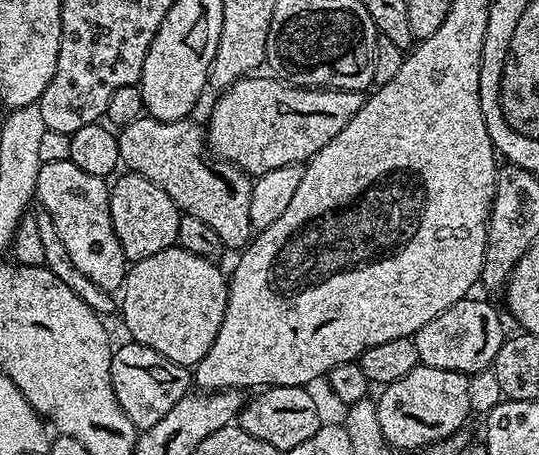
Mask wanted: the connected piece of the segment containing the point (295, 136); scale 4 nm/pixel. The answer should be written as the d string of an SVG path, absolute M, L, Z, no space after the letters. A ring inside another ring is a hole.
M254 73L246 75L244 79L235 81L231 86L224 88L209 115L207 123L207 143L221 154L224 162L240 167L246 175L256 177L271 173L273 169L296 167L304 165L313 158L327 141L331 141L359 113L365 103L366 96L359 91L334 91L332 89L310 89L294 87L277 77L268 74Z

